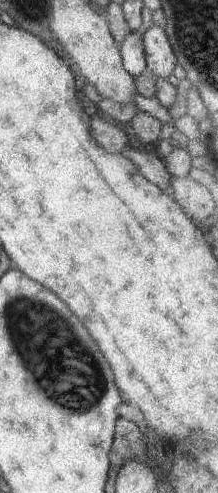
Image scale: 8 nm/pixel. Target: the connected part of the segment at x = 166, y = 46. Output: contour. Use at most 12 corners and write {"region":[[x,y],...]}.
{"region":[[164,28],[141,33],[147,72],[168,79],[177,57]]}

